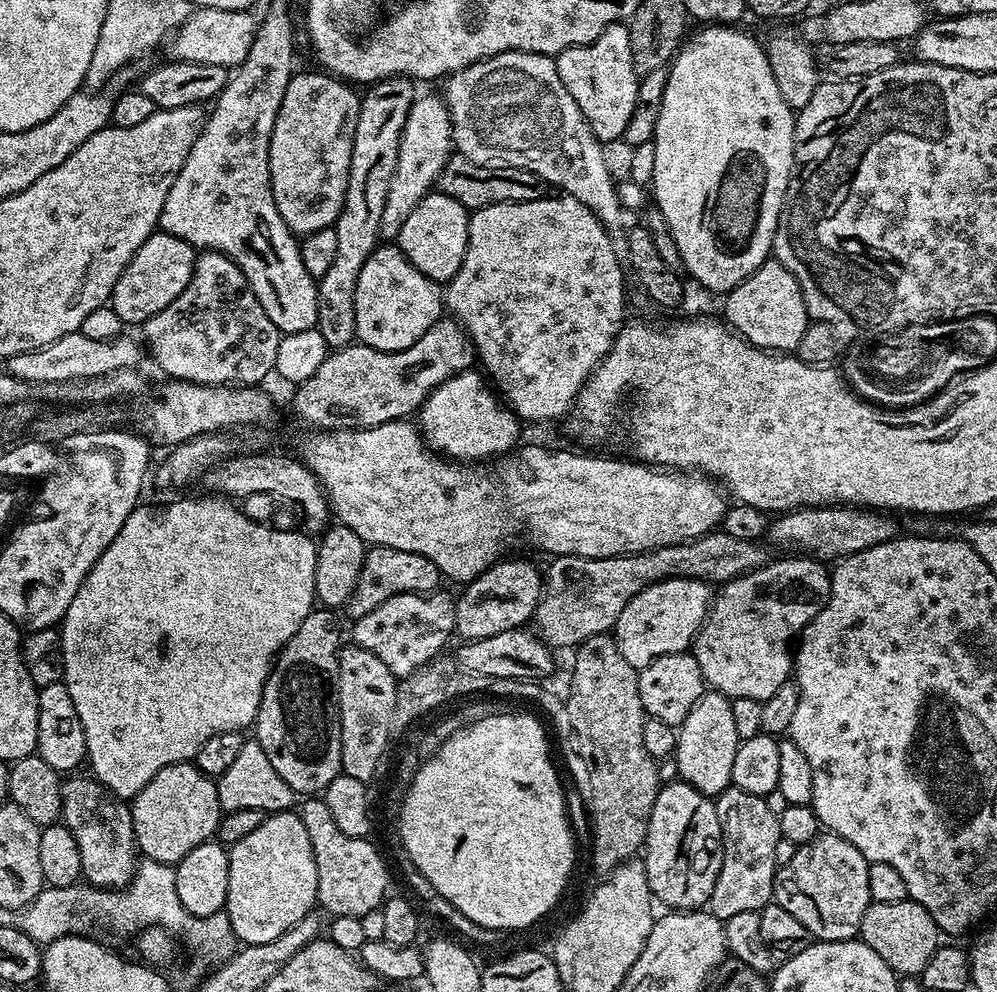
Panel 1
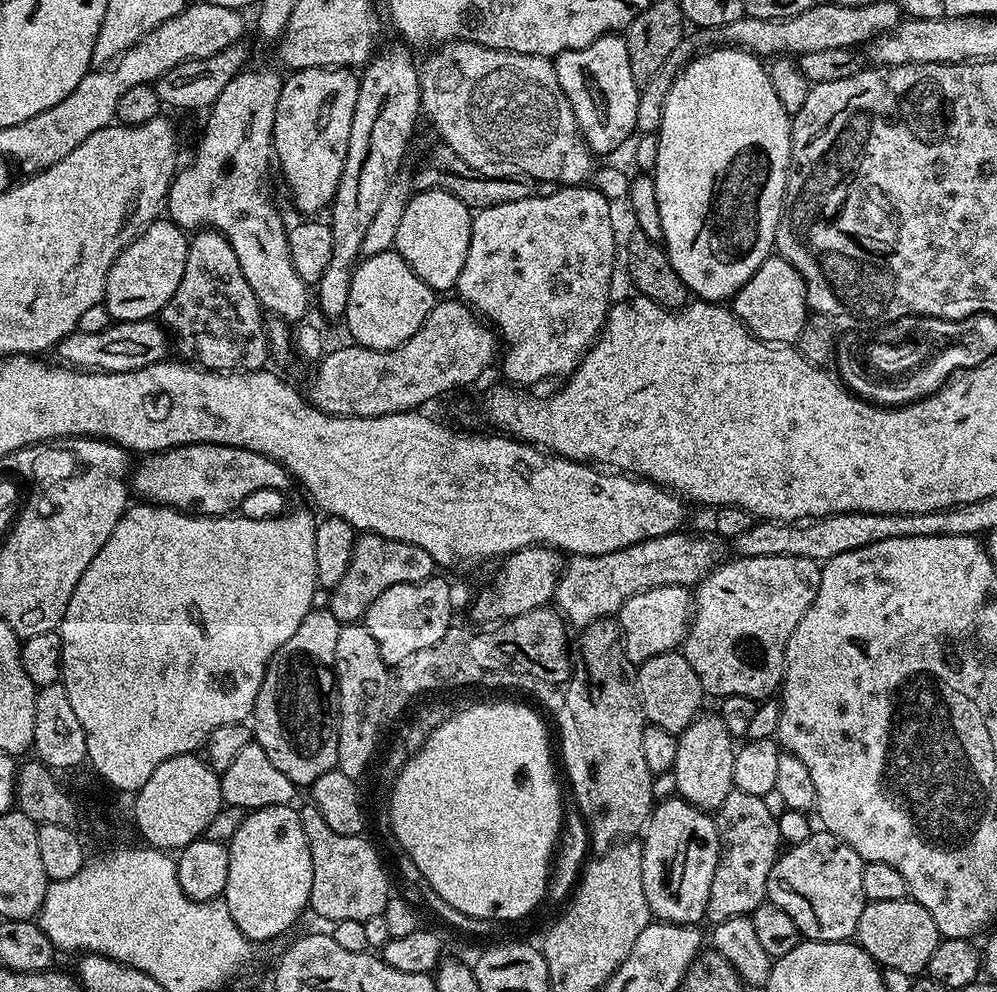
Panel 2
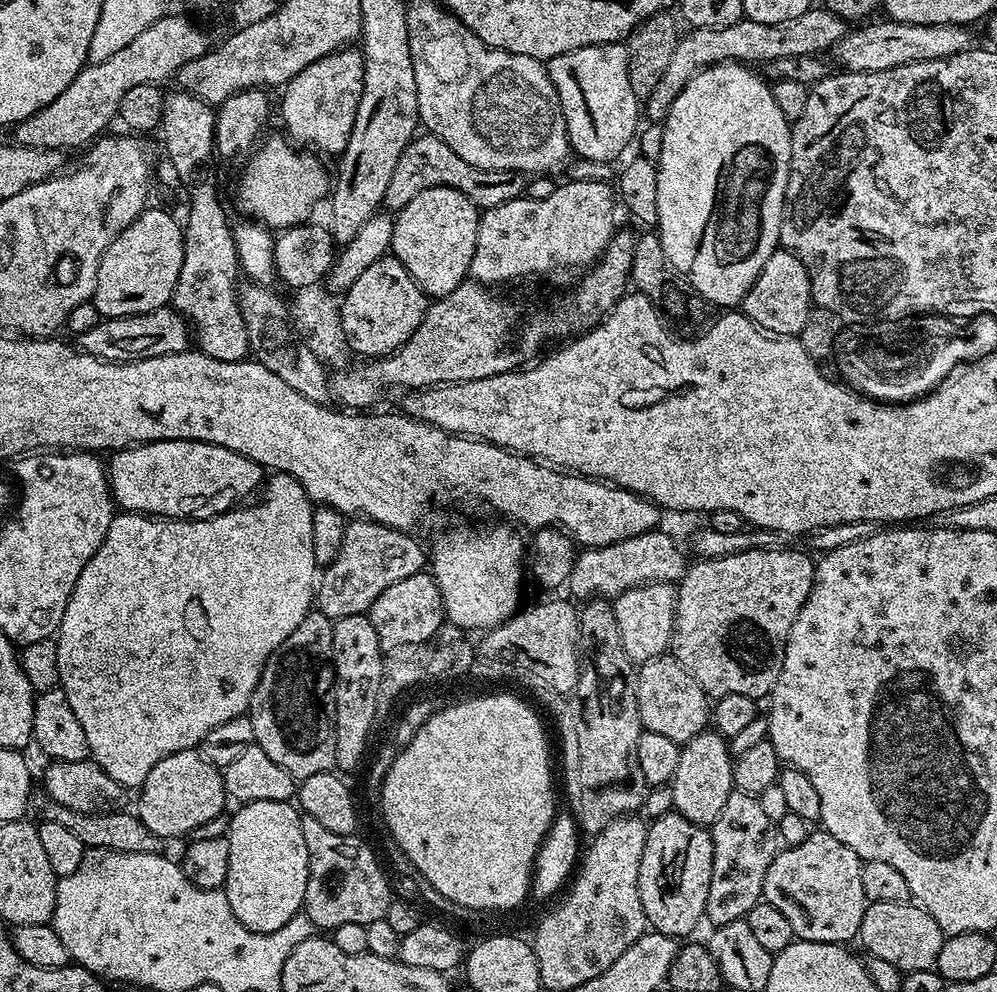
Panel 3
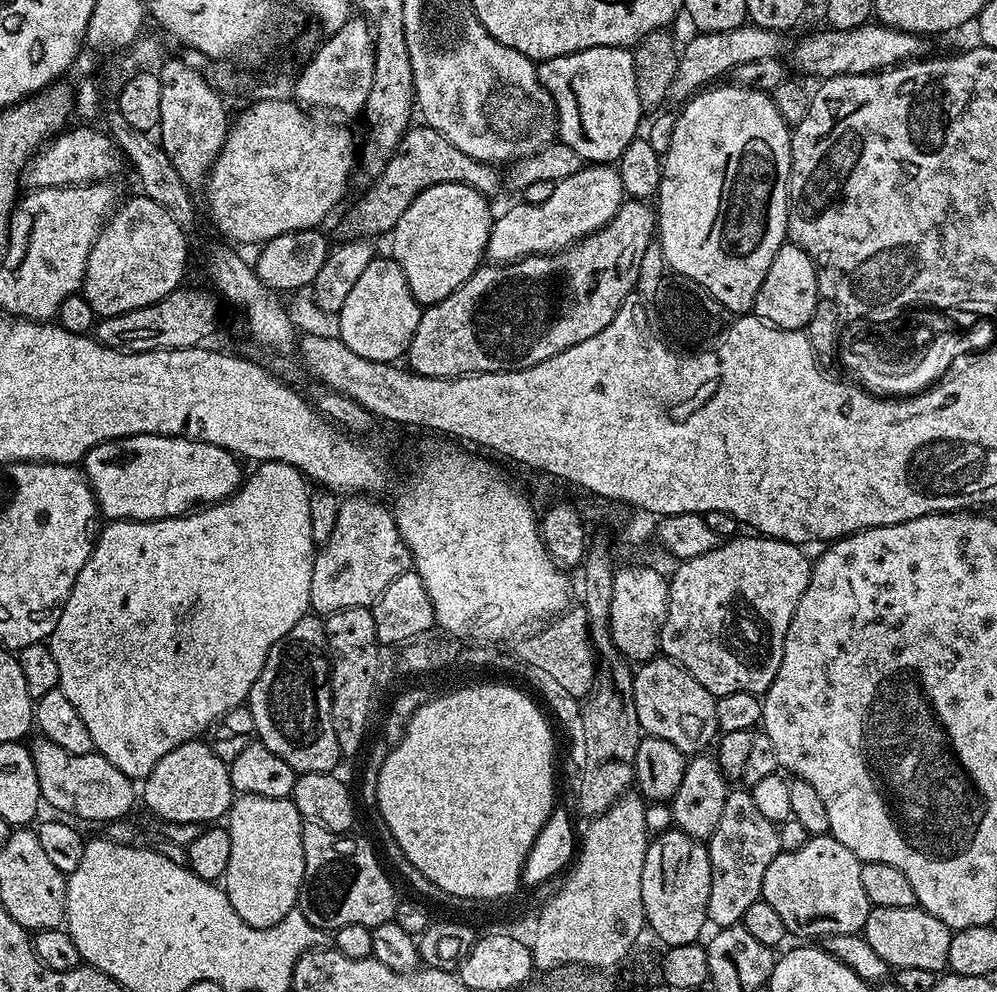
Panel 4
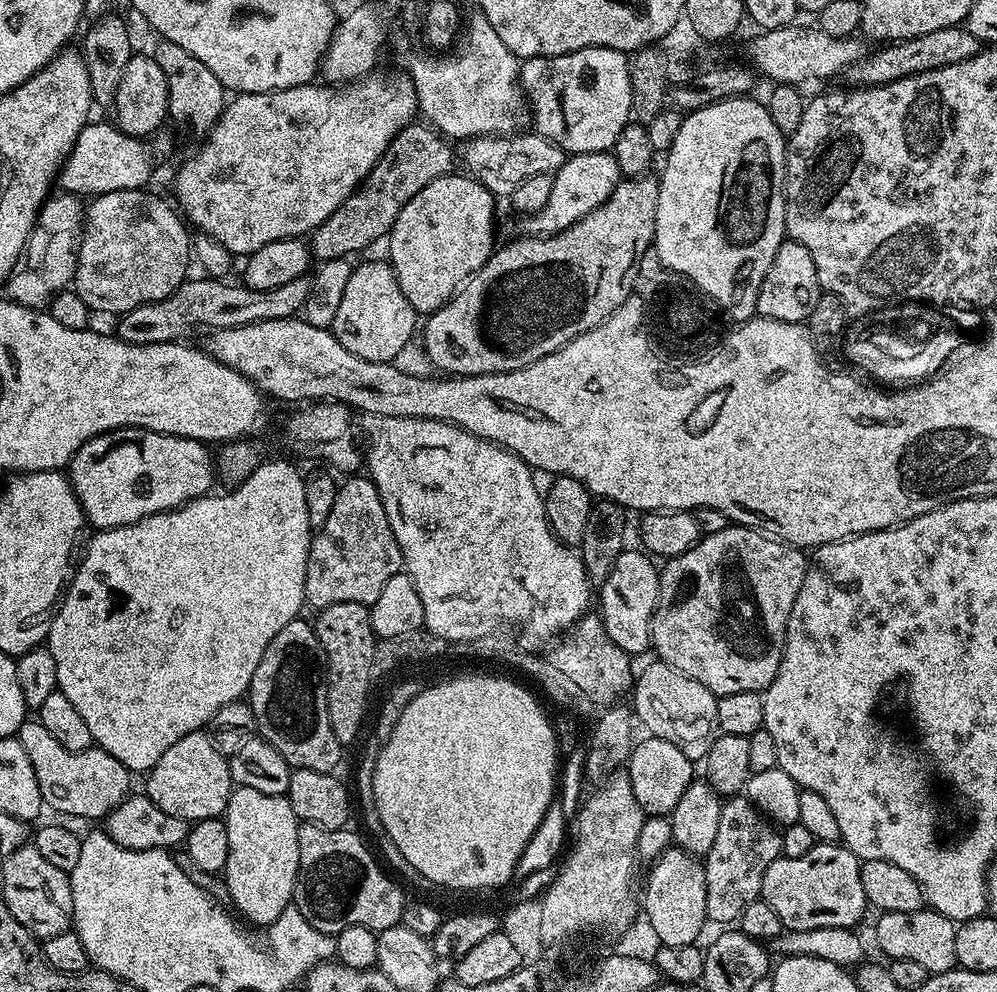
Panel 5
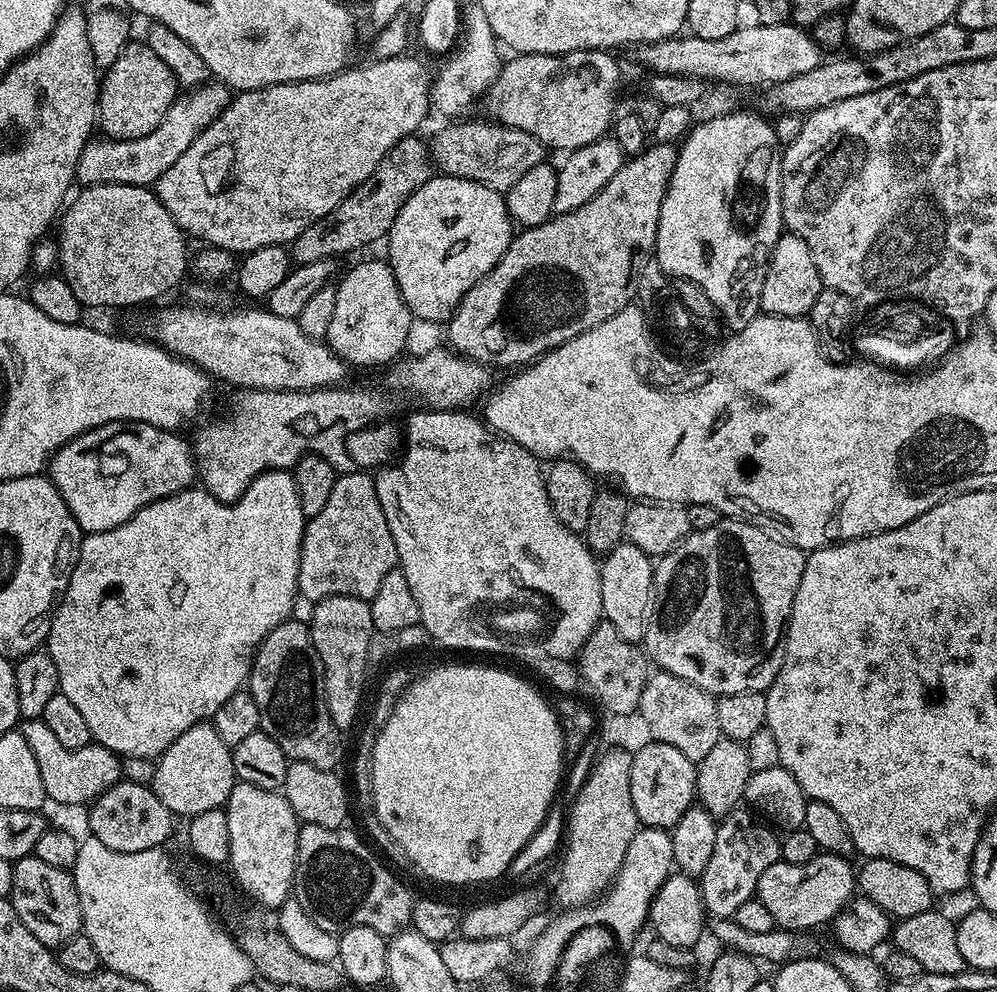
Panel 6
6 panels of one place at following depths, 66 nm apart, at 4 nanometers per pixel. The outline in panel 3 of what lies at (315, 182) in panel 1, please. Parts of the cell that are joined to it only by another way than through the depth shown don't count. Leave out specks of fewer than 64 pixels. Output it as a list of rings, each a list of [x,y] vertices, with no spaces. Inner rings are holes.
[[[345,46],[339,52],[318,58],[318,62],[310,62],[306,70],[283,85],[284,97],[280,100],[283,131],[297,145],[304,144],[300,146],[305,149],[320,154],[329,152],[333,158],[339,157],[346,150],[346,142],[354,126],[354,114],[358,114],[363,85],[364,53],[359,47]]]

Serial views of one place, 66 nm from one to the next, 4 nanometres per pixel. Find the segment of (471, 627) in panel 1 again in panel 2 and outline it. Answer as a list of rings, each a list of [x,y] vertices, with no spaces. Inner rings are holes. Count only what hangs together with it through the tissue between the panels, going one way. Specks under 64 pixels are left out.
[[[533,546],[522,548],[519,552],[509,552],[503,557],[500,569],[496,572],[492,584],[488,584],[472,600],[472,616],[480,623],[480,626],[492,626],[497,622],[503,622],[514,618],[518,614],[526,614],[535,608],[545,607],[555,597],[556,587],[560,581],[560,575],[564,573],[566,560],[557,549],[547,546]]]

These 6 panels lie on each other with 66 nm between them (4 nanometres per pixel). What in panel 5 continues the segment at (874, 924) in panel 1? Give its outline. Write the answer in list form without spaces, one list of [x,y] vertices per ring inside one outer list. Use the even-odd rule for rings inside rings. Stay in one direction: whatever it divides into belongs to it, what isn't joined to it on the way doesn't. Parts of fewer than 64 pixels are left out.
[[[925,906],[910,914],[880,912],[876,920],[876,944],[888,955],[889,961],[905,959],[918,962],[928,973],[945,972],[957,967],[956,939],[957,921],[933,912]]]

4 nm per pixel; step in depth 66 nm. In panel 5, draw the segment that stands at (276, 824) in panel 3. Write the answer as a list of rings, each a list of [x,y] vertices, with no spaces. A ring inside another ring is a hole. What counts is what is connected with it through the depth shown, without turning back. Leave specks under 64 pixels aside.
[[[239,786],[233,787],[229,794],[222,819],[226,834],[230,834],[230,858],[226,858],[222,877],[229,887],[231,905],[234,908],[236,906],[254,924],[272,924],[278,914],[289,908],[294,900],[298,874],[298,830],[301,821],[297,820],[287,795],[262,794],[258,790]]]

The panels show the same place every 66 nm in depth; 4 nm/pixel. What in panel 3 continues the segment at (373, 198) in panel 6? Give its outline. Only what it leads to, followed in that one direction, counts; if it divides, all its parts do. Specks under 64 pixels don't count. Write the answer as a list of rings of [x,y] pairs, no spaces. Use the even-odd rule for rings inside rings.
[[[417,134],[406,146],[402,158],[398,158],[394,178],[390,178],[390,186],[386,186],[383,207],[399,210],[407,206],[410,198],[418,198],[422,190],[453,188],[466,194],[466,198],[470,198],[470,202],[474,202],[481,210],[497,208],[500,204],[517,199],[525,191],[525,185],[525,177],[519,172],[495,172],[470,166],[470,162],[458,158],[458,154],[454,154],[454,150],[450,150],[450,146],[442,142],[442,138],[431,134]]]

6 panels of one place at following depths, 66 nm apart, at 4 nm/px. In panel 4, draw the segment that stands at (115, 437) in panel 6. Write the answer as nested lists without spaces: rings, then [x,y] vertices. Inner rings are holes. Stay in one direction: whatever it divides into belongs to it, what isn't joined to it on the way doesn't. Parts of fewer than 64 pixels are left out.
[[[138,434],[123,436],[94,446],[84,455],[82,471],[96,496],[101,517],[113,520],[165,520],[171,516],[187,516],[201,506],[211,506],[227,500],[242,483],[241,461],[222,446],[201,440],[187,440],[184,436]]]

